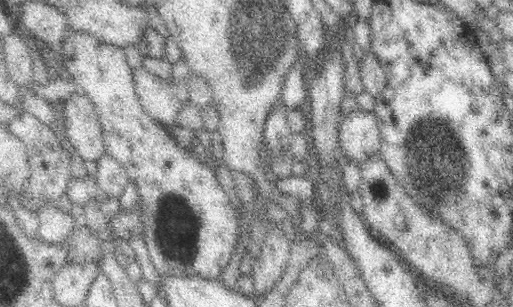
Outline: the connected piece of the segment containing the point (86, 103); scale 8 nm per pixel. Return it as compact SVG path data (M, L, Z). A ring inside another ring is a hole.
M80 91L66 100L64 131L83 162L97 162L106 153L97 112L91 99Z

